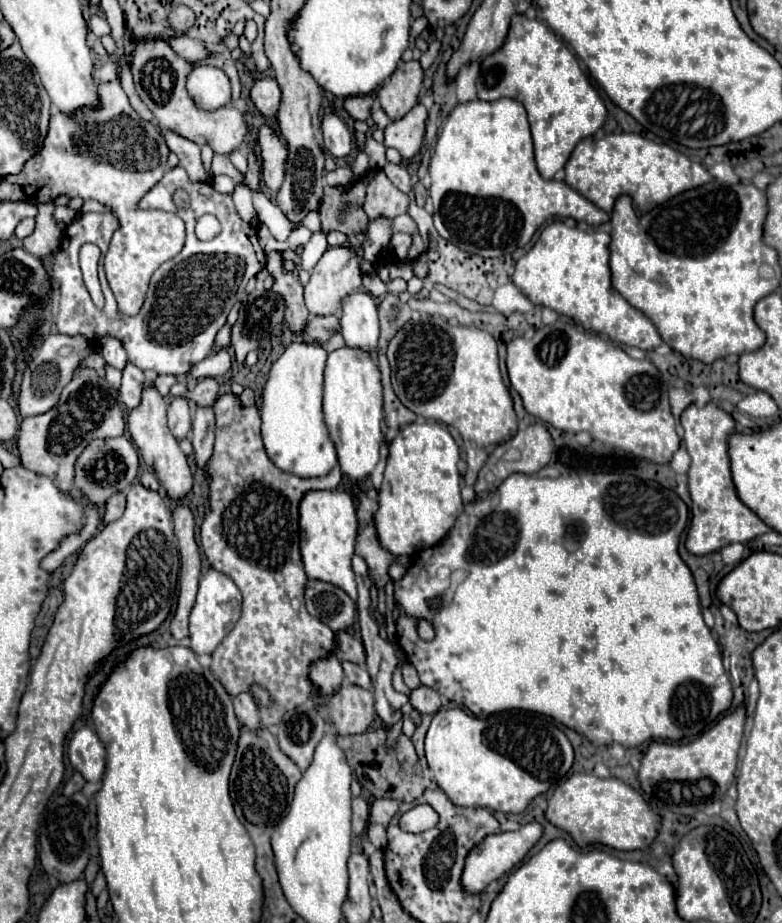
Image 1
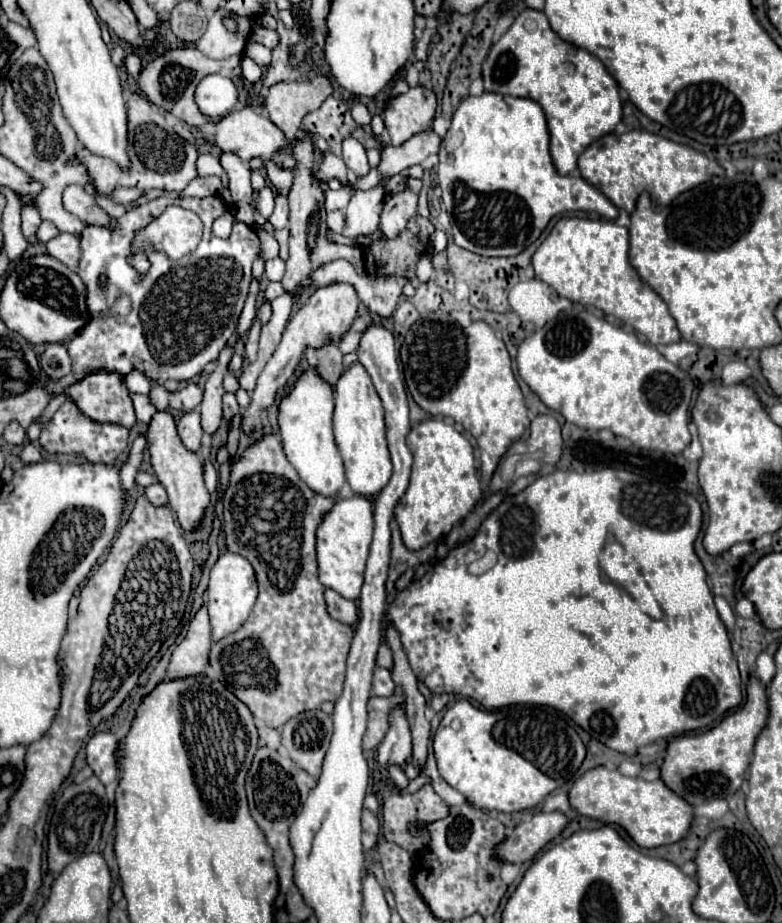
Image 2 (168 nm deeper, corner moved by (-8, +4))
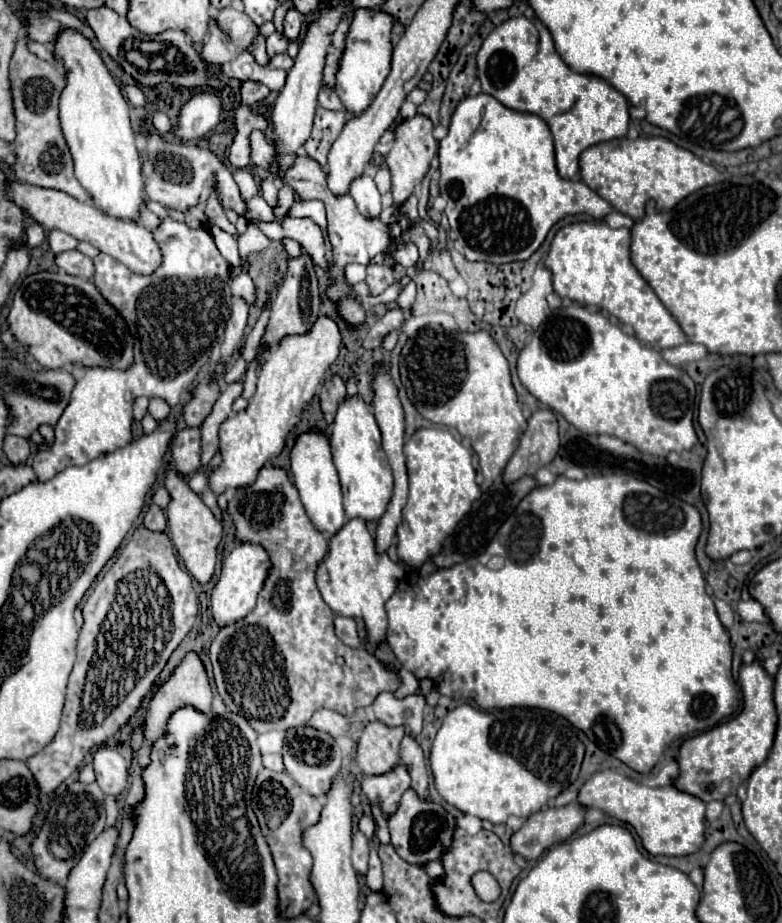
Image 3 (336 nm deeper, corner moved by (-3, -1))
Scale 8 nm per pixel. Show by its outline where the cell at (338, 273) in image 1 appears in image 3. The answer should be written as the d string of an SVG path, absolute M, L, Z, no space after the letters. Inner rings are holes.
M320 316L316 320L316 324L312 326L312 332L308 332L308 336L286 336L280 342L280 348L274 348L266 356L266 360L260 368L260 376L258 376L258 390L256 390L254 398L250 400L248 408L238 414L228 416L220 426L218 436L220 436L222 462L218 468L208 470L208 488L216 496L220 496L226 488L248 488L256 480L258 472L264 466L268 466L272 462L272 458L276 458L284 450L288 434L300 424L302 412L312 402L314 394L318 392L320 384L326 378L328 368L332 366L332 362L338 358L338 348L340 348L340 330L338 330L336 322L326 316Z

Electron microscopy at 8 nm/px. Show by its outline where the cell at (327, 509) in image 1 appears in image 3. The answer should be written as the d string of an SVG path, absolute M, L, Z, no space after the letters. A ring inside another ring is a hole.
M348 520L346 526L336 536L332 536L330 552L318 568L316 582L324 602L334 610L334 614L360 618L366 626L368 642L376 646L386 640L388 618L384 604L396 592L404 572L404 566L392 562L386 552L376 552L374 538L370 536L364 520Z

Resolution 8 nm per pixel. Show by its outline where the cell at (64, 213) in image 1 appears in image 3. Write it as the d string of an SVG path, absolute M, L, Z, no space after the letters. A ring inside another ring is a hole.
M28 224L26 226L26 238L28 238L28 244L30 246L40 246L44 240L46 240L46 232L40 224Z

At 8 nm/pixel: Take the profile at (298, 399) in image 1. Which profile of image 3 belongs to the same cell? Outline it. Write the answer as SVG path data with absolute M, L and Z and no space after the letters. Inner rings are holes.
M310 432L310 434L298 436L290 454L290 462L292 462L294 486L298 488L298 494L306 508L308 518L312 520L316 530L320 530L322 534L330 534L328 538L332 538L346 524L346 516L342 508L342 490L340 490L336 468L332 464L332 454L330 454L330 444L326 434Z

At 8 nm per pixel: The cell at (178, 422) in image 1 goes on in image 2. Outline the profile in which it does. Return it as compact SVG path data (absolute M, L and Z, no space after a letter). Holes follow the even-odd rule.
M191 409L191 411L183 413L183 417L177 421L177 431L179 431L179 437L185 443L185 447L197 453L201 435L203 435L201 425L199 425L199 411Z

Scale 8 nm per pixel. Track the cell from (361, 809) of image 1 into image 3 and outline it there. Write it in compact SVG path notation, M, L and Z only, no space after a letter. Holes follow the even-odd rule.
M362 832L354 834L354 848L352 848L352 866L356 874L366 876L368 872L368 838Z

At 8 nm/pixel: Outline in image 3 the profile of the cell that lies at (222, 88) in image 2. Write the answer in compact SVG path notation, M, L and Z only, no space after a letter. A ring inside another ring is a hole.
M200 92L194 94L178 116L174 134L182 142L198 140L206 136L222 118L222 100L216 92Z

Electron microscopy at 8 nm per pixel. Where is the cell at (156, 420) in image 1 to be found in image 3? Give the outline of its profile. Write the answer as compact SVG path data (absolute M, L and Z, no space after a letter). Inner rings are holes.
M176 472L166 474L164 486L172 496L166 514L168 514L168 530L172 534L172 542L178 550L178 556L182 558L192 578L198 580L198 584L208 584L216 570L218 546L222 540L222 524L212 516L212 512L208 512L208 506L188 488L188 482L182 480Z

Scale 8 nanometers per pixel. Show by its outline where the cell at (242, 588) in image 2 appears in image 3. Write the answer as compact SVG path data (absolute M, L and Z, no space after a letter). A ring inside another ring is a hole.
M244 542L240 546L236 546L222 564L222 574L220 580L216 582L214 590L212 590L212 614L216 618L216 622L220 626L232 624L236 620L242 620L250 610L254 610L256 606L256 598L264 586L264 580L268 576L270 570L270 556L268 552L260 546L260 544L252 544L252 542Z

